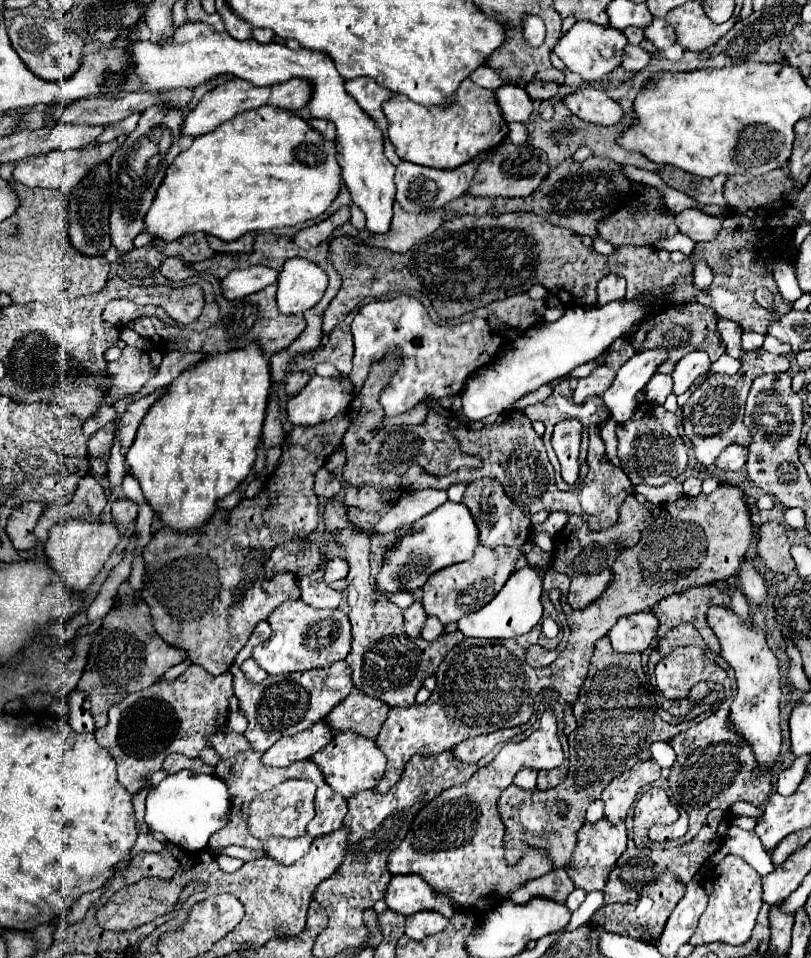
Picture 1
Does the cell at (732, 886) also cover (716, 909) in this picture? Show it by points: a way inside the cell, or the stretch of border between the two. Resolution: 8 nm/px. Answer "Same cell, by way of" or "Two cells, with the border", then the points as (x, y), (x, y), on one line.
Same cell, by way of (725, 895)

